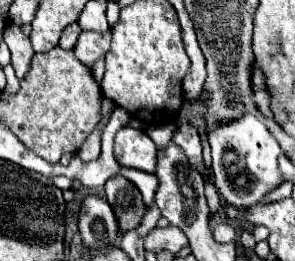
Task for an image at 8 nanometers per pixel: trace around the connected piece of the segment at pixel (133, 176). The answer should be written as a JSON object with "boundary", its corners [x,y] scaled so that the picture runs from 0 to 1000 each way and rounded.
{"boundary":[[[410,640],[403,670],[417,670],[424,686],[451,693],[464,709],[464,724],[478,732],[485,747],[485,770],[492,785],[512,785],[519,755],[525,755],[525,724],[532,724],[532,693],[525,693],[525,670],[519,663],[485,663],[471,648],[444,648],[444,640]]]}

